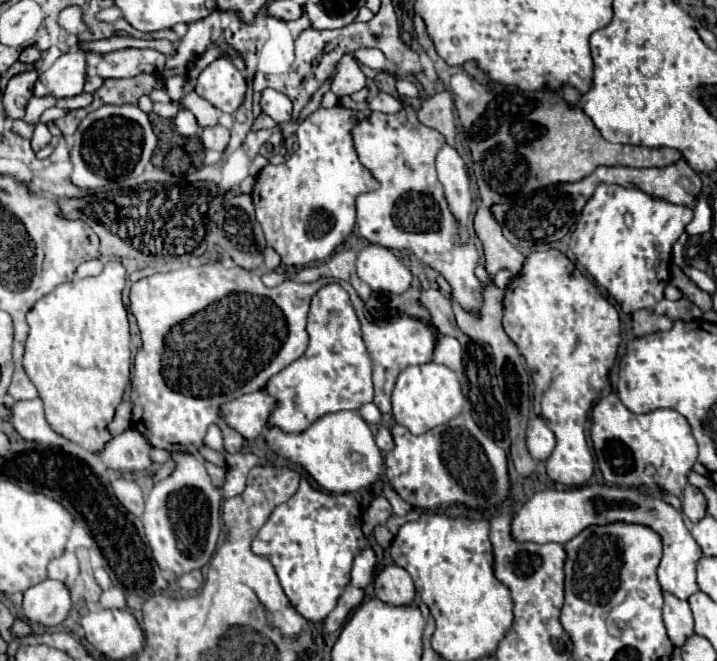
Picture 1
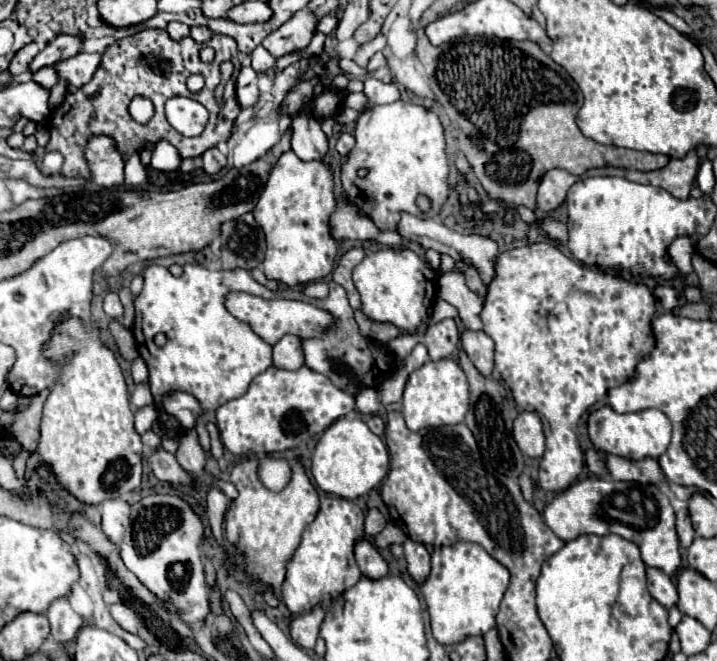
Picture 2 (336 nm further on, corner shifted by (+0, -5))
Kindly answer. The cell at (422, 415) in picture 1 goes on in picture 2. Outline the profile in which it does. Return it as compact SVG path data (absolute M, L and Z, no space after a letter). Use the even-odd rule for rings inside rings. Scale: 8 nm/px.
M451 358L445 360L429 360L421 368L417 368L403 390L401 400L401 414L409 430L417 432L421 428L437 428L447 424L461 424L465 420L465 412L469 408L469 388L465 374L461 372L459 364Z

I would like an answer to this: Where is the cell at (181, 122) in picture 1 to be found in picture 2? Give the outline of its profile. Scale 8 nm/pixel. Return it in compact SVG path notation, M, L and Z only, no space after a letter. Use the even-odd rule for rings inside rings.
M161 138L157 144L155 144L155 150L153 150L153 158L151 158L151 166L155 170L163 170L163 172L171 172L171 170L177 170L181 164L181 154L179 150L165 138Z

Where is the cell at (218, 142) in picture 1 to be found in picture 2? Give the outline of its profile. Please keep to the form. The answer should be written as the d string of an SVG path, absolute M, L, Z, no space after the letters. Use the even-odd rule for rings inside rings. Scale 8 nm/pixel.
M209 148L203 152L203 168L207 174L217 174L225 164L227 164L227 158L225 154L221 154L217 148Z

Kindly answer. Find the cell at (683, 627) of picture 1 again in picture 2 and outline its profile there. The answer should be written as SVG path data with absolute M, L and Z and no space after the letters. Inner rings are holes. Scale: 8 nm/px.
M647 568L647 590L667 610L671 610L679 602L679 594L677 594L675 584L671 582L669 576L665 576L657 568Z

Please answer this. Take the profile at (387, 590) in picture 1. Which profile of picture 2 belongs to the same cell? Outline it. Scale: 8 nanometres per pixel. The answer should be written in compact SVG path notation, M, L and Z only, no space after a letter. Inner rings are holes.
M361 540L357 542L355 548L355 556L357 556L357 564L361 568L361 572L371 578L371 580L381 580L389 574L387 562L381 558L381 554L375 550L375 546L371 546L369 542Z

